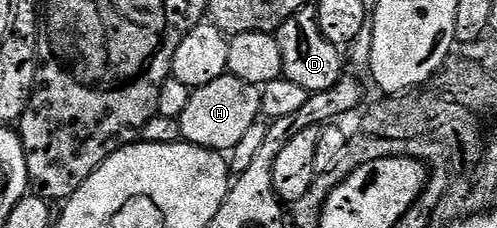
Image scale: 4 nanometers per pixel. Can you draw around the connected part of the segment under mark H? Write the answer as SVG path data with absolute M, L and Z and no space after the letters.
M224 75L221 79L213 79L205 87L194 90L185 111L177 118L179 123L179 136L186 144L199 145L202 149L213 149L216 151L230 151L241 143L241 138L253 123L261 117L261 99L259 98L260 86L250 85L241 79Z

